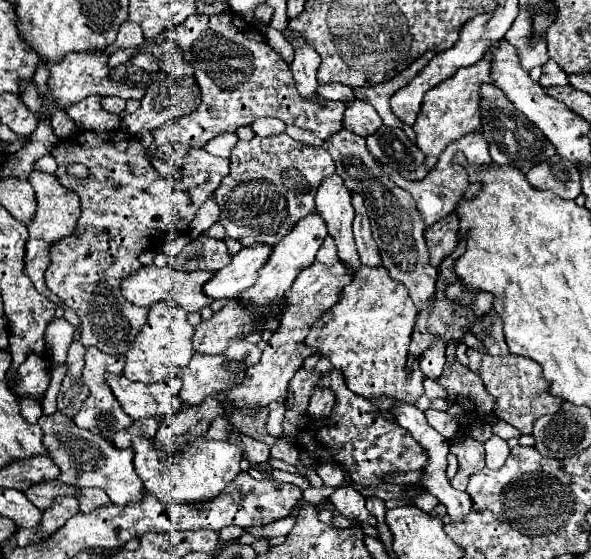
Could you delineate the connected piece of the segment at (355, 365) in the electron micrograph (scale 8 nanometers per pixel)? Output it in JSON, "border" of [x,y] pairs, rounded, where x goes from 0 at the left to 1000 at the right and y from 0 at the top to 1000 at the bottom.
{"border":[[[606,479],[599,501],[582,515],[579,533],[572,544],[565,544],[525,590],[518,615],[531,619],[545,637],[555,637],[562,644],[562,658],[575,658],[585,673],[585,691],[609,705],[626,712],[643,737],[650,737],[657,748],[663,748],[660,737],[660,712],[670,712],[677,719],[694,719],[707,708],[717,705],[714,683],[717,674],[711,665],[709,648],[701,646],[695,662],[687,658],[690,648],[690,615],[694,615],[694,597],[701,587],[707,551],[701,551],[701,540],[694,537],[694,526],[687,522],[684,508],[673,508],[673,501],[660,501],[660,490],[650,479]]]}

